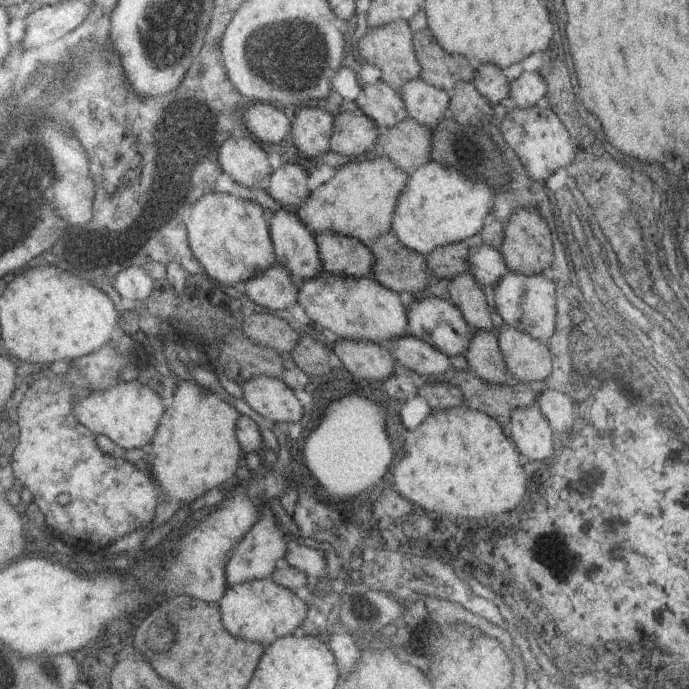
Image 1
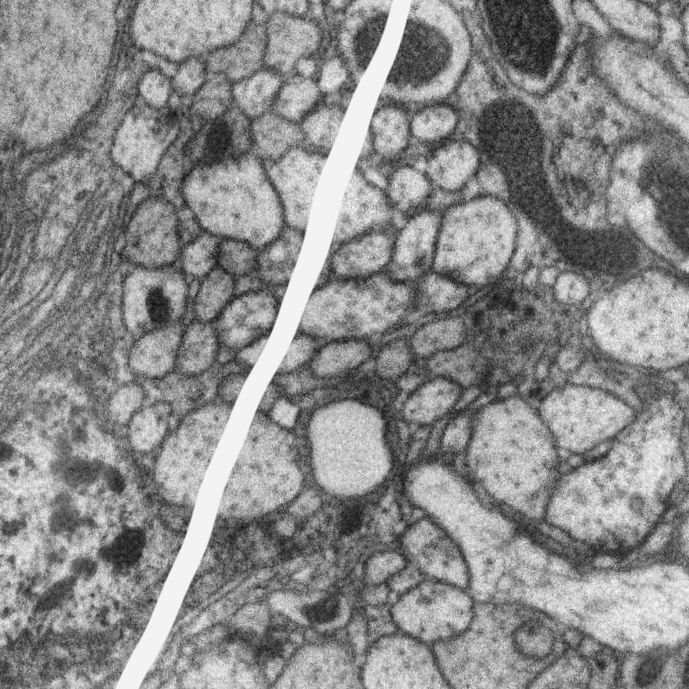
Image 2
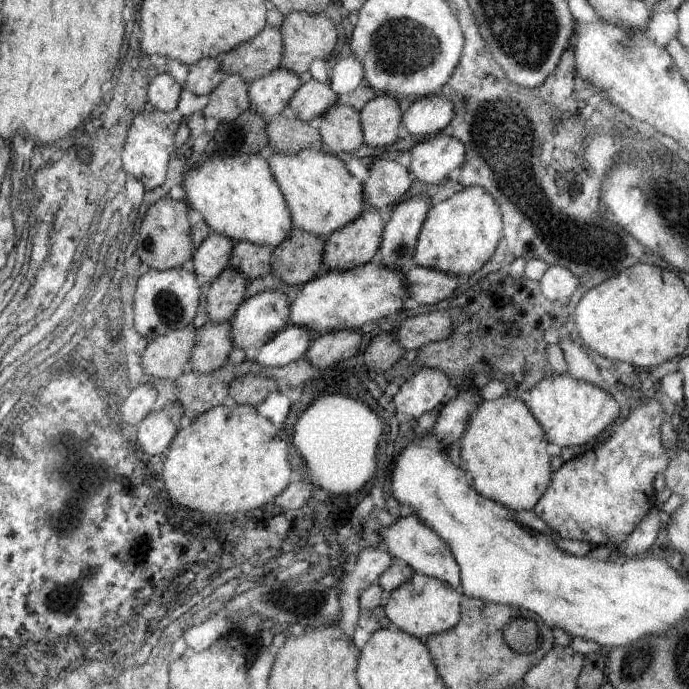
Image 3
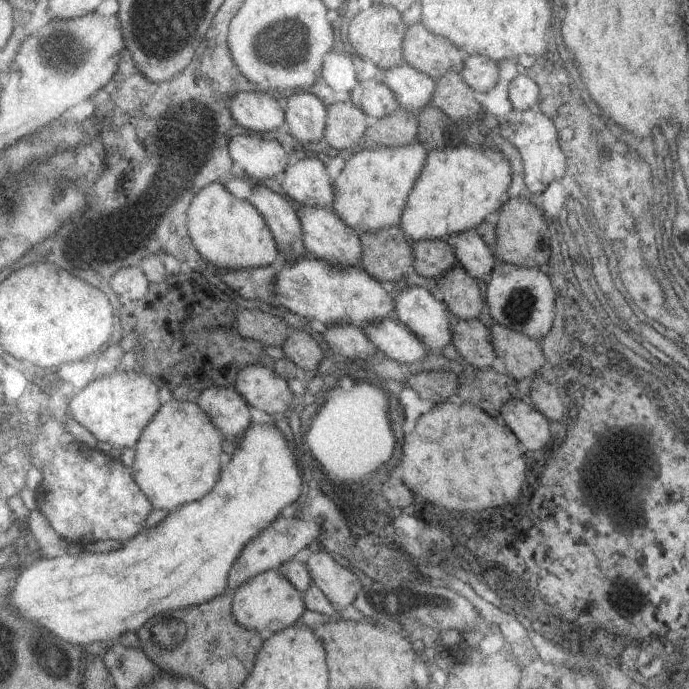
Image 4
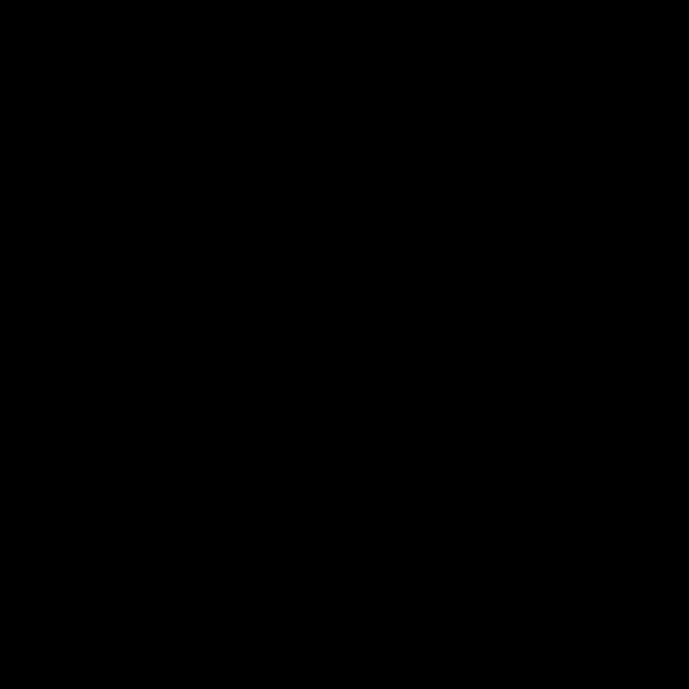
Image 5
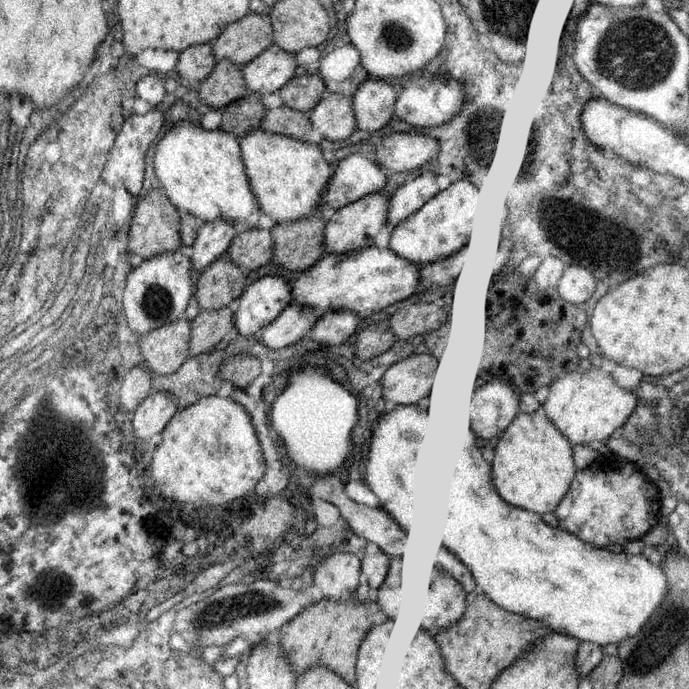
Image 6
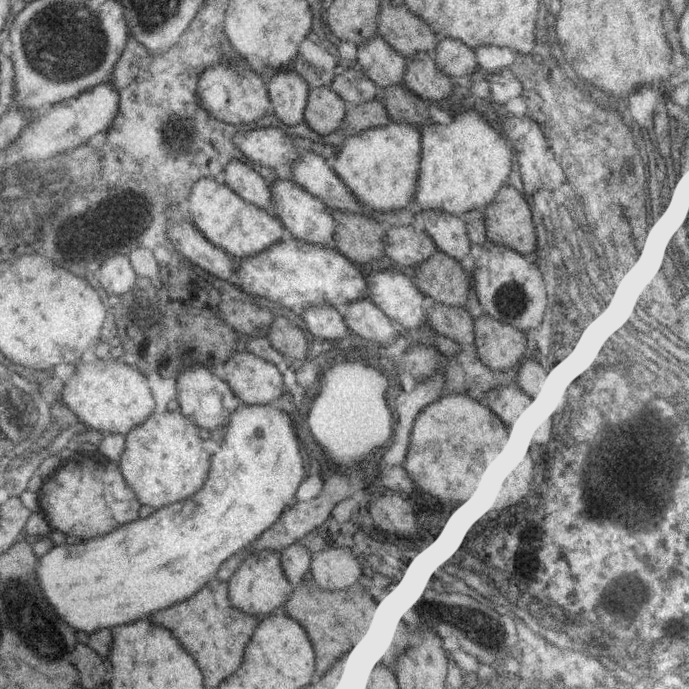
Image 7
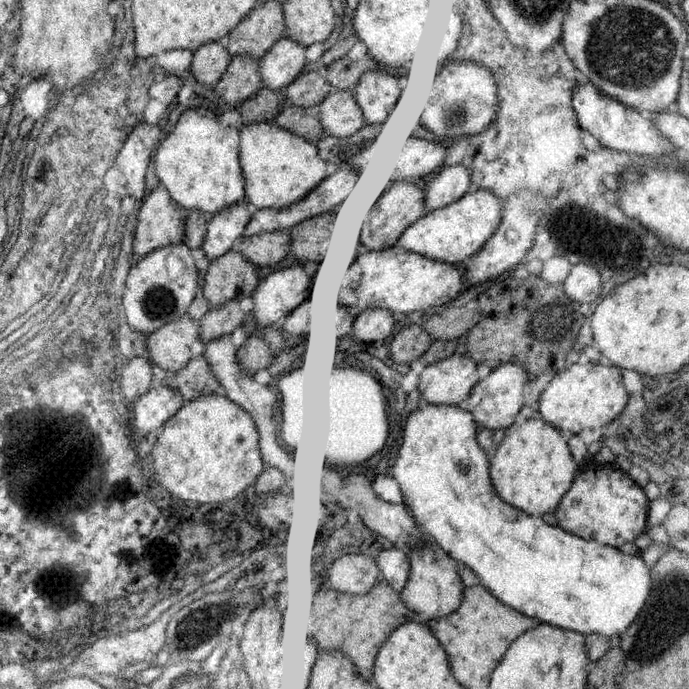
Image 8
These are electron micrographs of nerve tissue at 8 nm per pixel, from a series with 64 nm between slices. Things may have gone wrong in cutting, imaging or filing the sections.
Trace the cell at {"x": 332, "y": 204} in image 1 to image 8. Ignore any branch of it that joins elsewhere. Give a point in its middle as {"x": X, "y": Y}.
{"x": 279, "y": 167}

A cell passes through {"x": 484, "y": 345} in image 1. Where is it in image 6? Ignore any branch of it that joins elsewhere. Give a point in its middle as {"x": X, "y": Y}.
{"x": 210, "y": 327}

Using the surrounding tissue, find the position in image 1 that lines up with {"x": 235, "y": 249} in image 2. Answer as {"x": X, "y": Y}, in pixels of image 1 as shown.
{"x": 445, "y": 252}

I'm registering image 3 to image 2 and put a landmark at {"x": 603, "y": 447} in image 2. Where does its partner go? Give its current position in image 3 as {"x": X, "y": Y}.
{"x": 590, "y": 442}

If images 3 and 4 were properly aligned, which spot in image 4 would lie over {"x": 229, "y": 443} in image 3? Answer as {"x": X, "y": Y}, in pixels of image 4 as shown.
{"x": 459, "y": 443}

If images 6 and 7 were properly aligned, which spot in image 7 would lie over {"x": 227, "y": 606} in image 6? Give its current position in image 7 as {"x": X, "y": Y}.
{"x": 464, "y": 614}

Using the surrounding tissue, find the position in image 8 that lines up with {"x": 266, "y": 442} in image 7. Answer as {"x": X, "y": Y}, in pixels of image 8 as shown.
{"x": 433, "y": 446}

